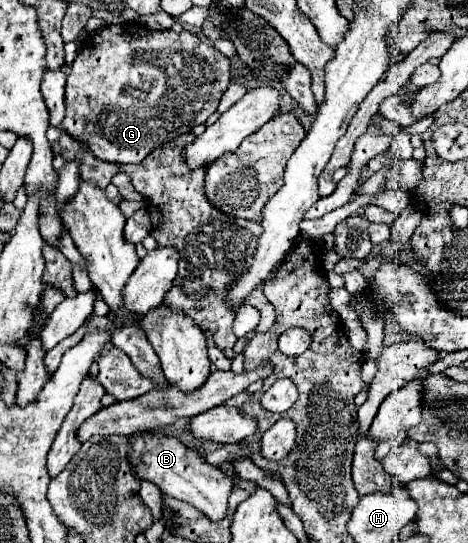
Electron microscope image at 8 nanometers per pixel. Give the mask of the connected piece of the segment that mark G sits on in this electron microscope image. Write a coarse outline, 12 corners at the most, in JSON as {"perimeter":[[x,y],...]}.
{"perimeter":[[138,22],[90,34],[62,128],[138,164],[218,108],[230,62]]}

